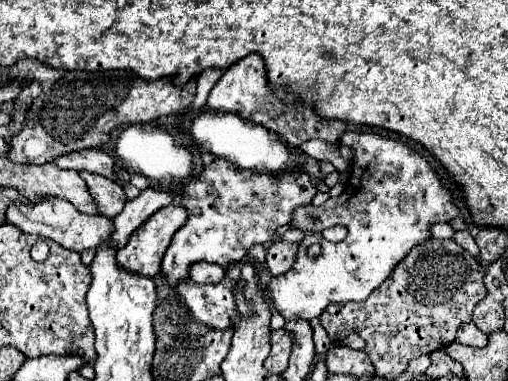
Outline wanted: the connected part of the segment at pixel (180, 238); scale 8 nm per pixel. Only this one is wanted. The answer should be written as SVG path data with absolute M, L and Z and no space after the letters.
M214 159L200 177L184 185L186 197L182 197L182 205L188 211L188 221L176 231L162 259L162 279L156 281L158 301L168 303L178 299L184 303L176 293L176 285L190 277L188 271L196 261L210 261L224 267L244 259L252 245L272 243L276 229L290 223L298 207L310 205L316 191L304 171L298 171L298 175L294 175L294 171L290 175L262 175L242 171L225 159Z

